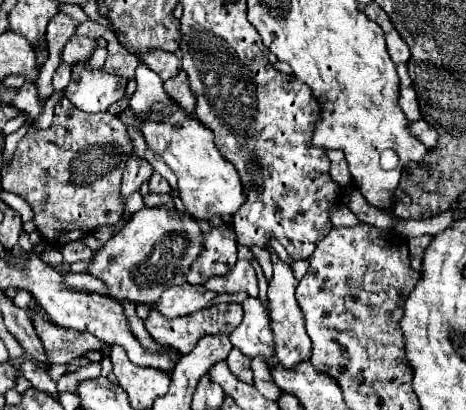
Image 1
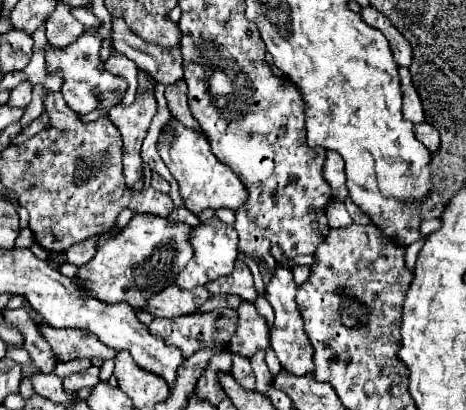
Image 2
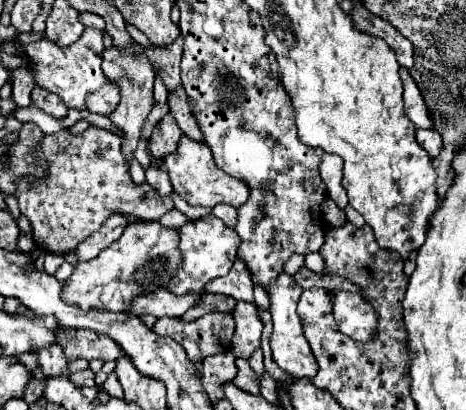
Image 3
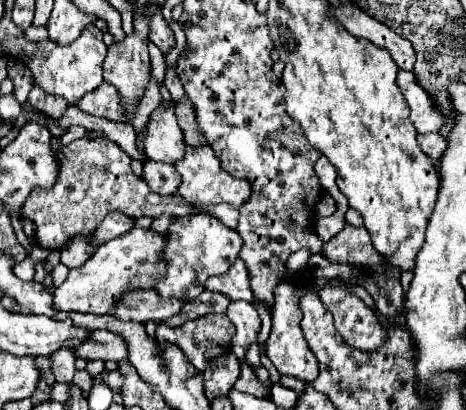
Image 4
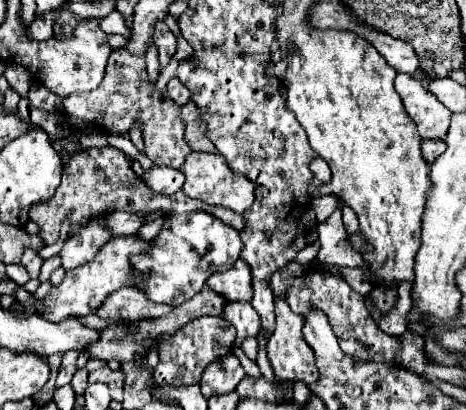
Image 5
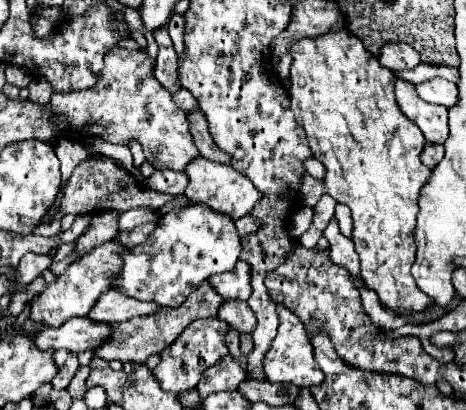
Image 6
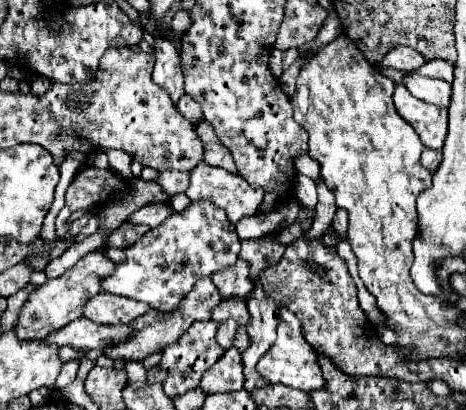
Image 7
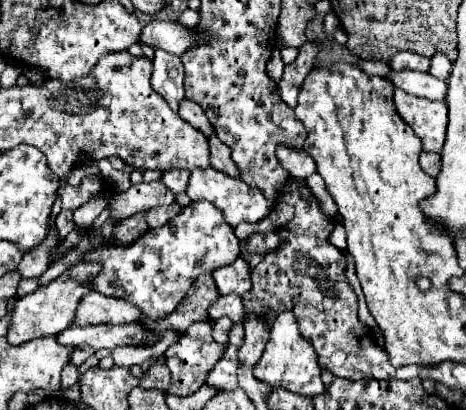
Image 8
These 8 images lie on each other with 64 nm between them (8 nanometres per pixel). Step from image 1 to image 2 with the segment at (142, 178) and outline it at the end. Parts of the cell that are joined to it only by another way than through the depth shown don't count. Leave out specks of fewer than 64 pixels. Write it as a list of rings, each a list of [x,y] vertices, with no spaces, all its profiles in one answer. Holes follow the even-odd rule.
[[[148,92],[142,98],[136,98],[130,106],[114,106],[110,110],[110,120],[120,128],[120,134],[124,138],[124,178],[128,188],[132,188],[138,180],[144,178],[142,158],[140,158],[140,146],[146,138],[148,126],[156,114],[158,106],[154,100],[154,94]]]

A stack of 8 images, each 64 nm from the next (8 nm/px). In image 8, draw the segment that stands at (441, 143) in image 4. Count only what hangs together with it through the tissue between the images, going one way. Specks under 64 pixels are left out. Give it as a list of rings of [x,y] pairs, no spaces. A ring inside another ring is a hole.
[[[422,152],[420,156],[420,166],[428,176],[436,176],[440,172],[440,154],[432,154],[432,152]]]

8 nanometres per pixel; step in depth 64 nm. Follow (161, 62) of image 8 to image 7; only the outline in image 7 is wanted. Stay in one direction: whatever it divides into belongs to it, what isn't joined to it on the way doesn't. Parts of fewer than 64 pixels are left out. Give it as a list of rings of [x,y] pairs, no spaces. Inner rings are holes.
[[[156,40],[154,56],[156,66],[152,72],[152,80],[170,94],[172,102],[178,102],[178,98],[184,94],[184,76],[180,68],[178,50],[172,48],[170,40]]]

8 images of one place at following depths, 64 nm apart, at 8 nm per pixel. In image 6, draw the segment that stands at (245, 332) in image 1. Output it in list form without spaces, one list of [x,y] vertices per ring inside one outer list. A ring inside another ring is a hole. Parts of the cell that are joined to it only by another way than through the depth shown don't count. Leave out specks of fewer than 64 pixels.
[[[240,300],[224,302],[218,310],[218,318],[228,322],[238,332],[252,332],[252,328],[256,328],[256,316],[252,308],[248,308],[248,304]]]

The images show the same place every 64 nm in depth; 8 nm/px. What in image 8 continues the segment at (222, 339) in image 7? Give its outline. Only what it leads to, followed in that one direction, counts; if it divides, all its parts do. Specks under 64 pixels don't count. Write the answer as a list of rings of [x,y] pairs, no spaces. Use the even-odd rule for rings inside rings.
[[[222,318],[222,322],[214,324],[214,332],[212,332],[212,336],[214,336],[216,342],[220,342],[220,344],[228,344],[228,332],[230,332],[230,330],[232,330],[232,320]]]

